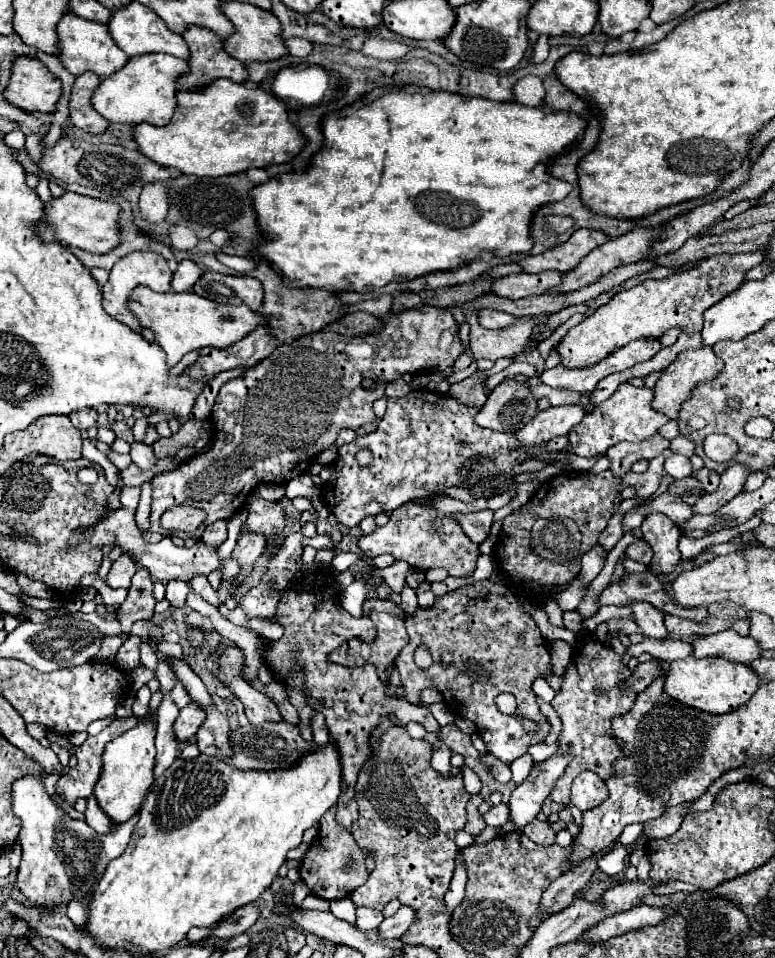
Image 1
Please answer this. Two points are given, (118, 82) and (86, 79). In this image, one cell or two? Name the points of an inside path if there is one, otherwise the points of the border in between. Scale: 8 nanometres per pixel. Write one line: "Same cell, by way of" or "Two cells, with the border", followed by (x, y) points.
Two cells, with the border (101, 79), (100, 84), (93, 91), (91, 103), (94, 110), (108, 120), (109, 123)

